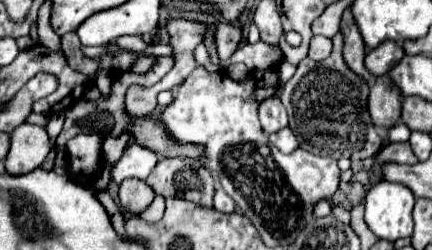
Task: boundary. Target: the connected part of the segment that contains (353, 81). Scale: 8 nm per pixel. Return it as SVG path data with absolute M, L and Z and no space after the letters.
M343 35L333 37L333 53L325 61L303 59L297 73L285 83L281 103L289 113L289 129L301 149L333 159L367 159L379 153L381 135L367 111L369 83L355 75L343 59Z

